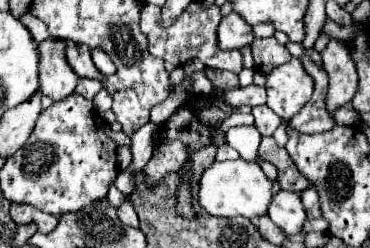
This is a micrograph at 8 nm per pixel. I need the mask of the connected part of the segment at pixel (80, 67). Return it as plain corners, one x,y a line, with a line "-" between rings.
70,43
67,46
67,60
69,60
69,65
80,78
103,81
104,76
94,65
91,50
87,45
76,45
71,48

